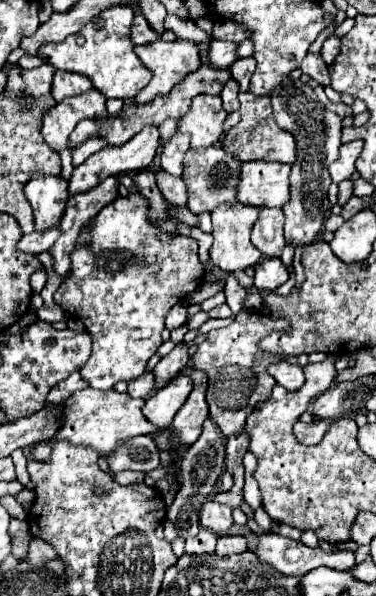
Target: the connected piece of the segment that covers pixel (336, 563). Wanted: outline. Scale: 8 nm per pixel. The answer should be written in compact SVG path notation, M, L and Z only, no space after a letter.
M262 534L258 536L256 548L252 550L258 560L268 566L274 566L280 574L298 576L318 566L328 566L334 570L346 570L354 566L354 552L324 552L322 548L308 548L302 542L290 540L280 534Z

